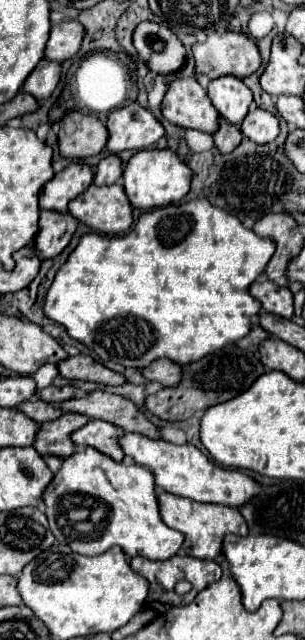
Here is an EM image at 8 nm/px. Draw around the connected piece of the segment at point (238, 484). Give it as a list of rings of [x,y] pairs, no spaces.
[[[123,434],[119,436],[119,446],[125,452],[125,456],[131,456],[131,460],[139,466],[145,466],[153,472],[155,476],[155,486],[171,492],[181,498],[197,500],[197,502],[215,502],[223,506],[233,506],[239,508],[243,506],[255,492],[259,492],[259,484],[249,478],[247,474],[233,470],[233,468],[223,468],[215,462],[211,462],[199,448],[193,444],[171,444],[167,440],[151,440],[147,436],[139,434]]]

